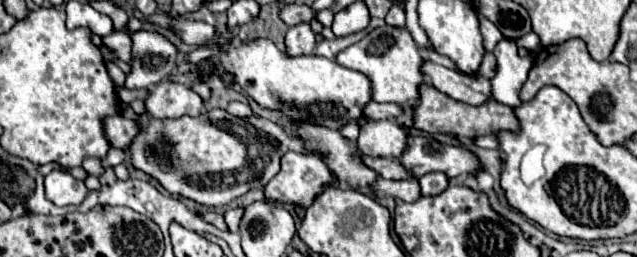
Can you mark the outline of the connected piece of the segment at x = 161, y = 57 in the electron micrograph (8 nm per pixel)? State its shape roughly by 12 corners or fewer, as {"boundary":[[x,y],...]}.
{"boundary":[[150,30],[132,38],[124,88],[150,88],[172,76],[178,50]]}

